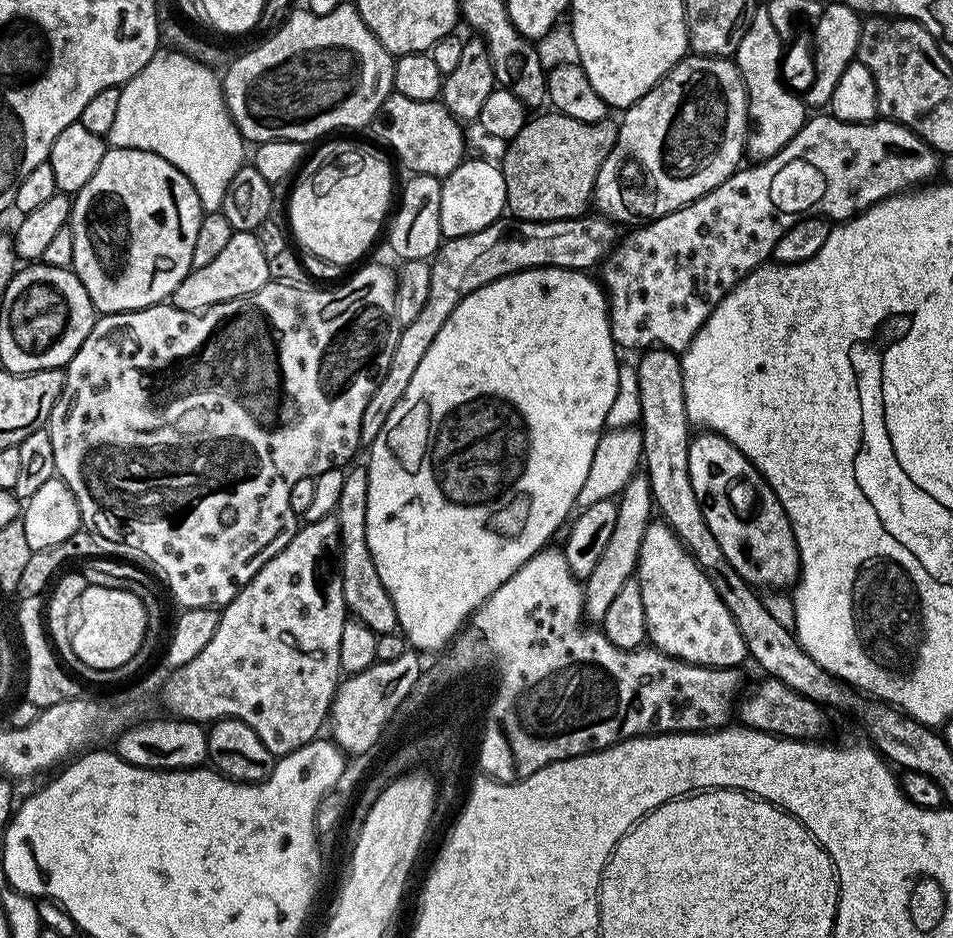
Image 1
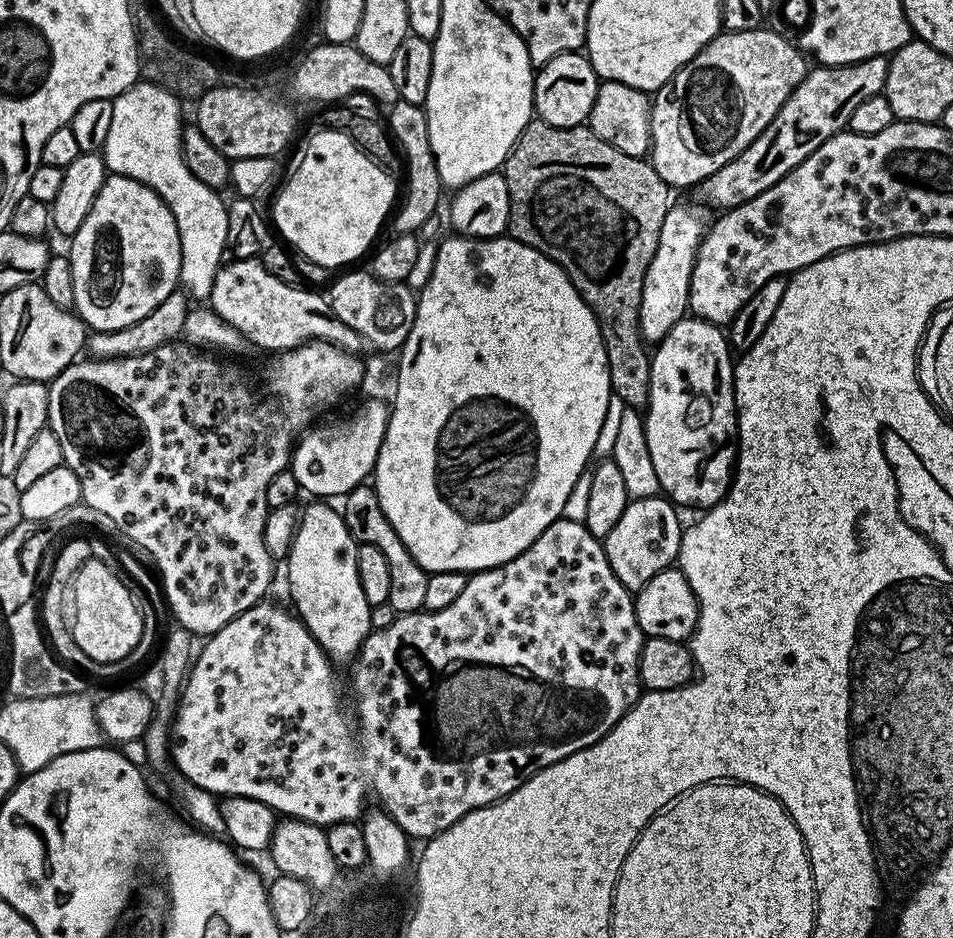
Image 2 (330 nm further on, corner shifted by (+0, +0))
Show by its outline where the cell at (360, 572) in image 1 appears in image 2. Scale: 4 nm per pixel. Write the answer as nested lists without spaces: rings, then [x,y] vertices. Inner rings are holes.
[[[368,482],[360,484],[343,497],[342,504],[344,504],[344,508],[342,507],[344,521],[357,545],[378,546],[378,550],[382,550],[382,554],[386,557],[390,569],[390,598],[387,604],[394,606],[398,614],[421,611],[426,602],[426,582],[430,574],[425,568],[418,566],[418,562],[414,562],[414,554],[406,550],[402,538],[398,538],[398,530],[390,526],[390,518],[386,518],[378,502],[375,487]]]

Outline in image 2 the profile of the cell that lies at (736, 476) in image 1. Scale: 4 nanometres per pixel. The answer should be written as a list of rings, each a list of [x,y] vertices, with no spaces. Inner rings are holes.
[[[685,318],[677,322],[674,330],[670,330],[651,353],[650,398],[642,416],[645,438],[660,492],[677,506],[689,504],[692,508],[707,510],[728,493],[732,484],[738,451],[734,356],[730,351],[729,337],[720,332],[723,331],[710,322]]]

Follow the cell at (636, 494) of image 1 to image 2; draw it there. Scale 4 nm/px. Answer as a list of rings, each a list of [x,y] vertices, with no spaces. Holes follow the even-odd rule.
[[[673,203],[666,214],[666,222],[662,222],[662,234],[658,234],[658,250],[654,250],[654,258],[650,258],[650,270],[646,270],[642,286],[640,335],[645,341],[664,340],[677,322],[689,315],[690,278],[694,274],[694,262],[700,243],[710,227],[709,217],[704,217],[705,209],[693,204]]]

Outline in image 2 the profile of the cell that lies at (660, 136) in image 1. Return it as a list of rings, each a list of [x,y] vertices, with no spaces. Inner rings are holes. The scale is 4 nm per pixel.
[[[761,26],[741,32],[721,31],[693,60],[686,62],[686,66],[679,68],[670,80],[656,89],[651,97],[650,162],[667,182],[669,189],[688,188],[691,184],[692,187],[699,186],[707,176],[722,170],[726,162],[742,154],[742,150],[746,150],[746,146],[750,146],[750,142],[754,142],[754,138],[766,130],[786,98],[790,98],[802,78],[808,75],[810,64],[804,61],[805,53],[797,45],[796,49],[789,37],[769,28]]]

